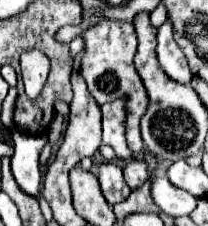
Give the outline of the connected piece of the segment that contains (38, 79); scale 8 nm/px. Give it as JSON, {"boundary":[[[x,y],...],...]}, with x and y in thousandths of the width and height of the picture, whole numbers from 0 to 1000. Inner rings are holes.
{"boundary":[[[135,226],[96,252],[96,296],[106,296],[106,358],[125,385],[125,420],[163,438],[221,367],[240,270],[192,226]]]}

